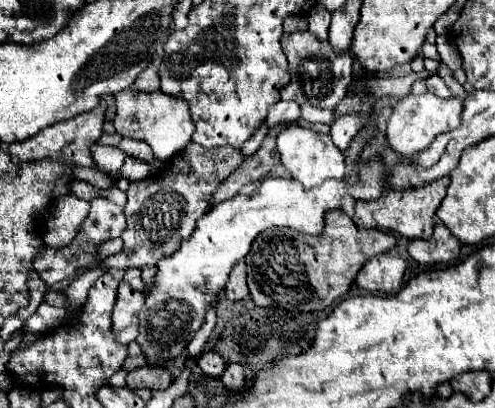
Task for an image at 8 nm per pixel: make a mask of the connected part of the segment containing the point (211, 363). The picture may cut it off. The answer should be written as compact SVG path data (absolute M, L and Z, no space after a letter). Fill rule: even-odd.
M213 350L201 354L201 358L197 362L199 362L203 374L211 376L211 378L219 378L225 372L225 368L227 368L227 362L217 352L213 352Z

